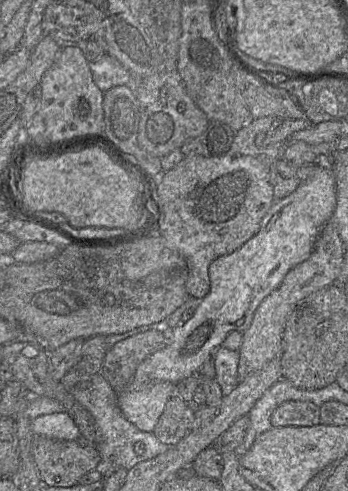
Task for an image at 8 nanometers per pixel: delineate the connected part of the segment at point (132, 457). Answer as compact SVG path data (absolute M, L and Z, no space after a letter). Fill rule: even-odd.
M100 373L93 375L89 384L82 382L82 388L77 392L78 401L87 409L94 421L98 433L98 446L96 448L101 460L109 458L109 460L113 460L115 467L129 470L135 464L152 459L174 446L161 443L152 432L142 431L128 421L118 406L117 394ZM136 443L141 443L143 447L141 455L134 451Z

